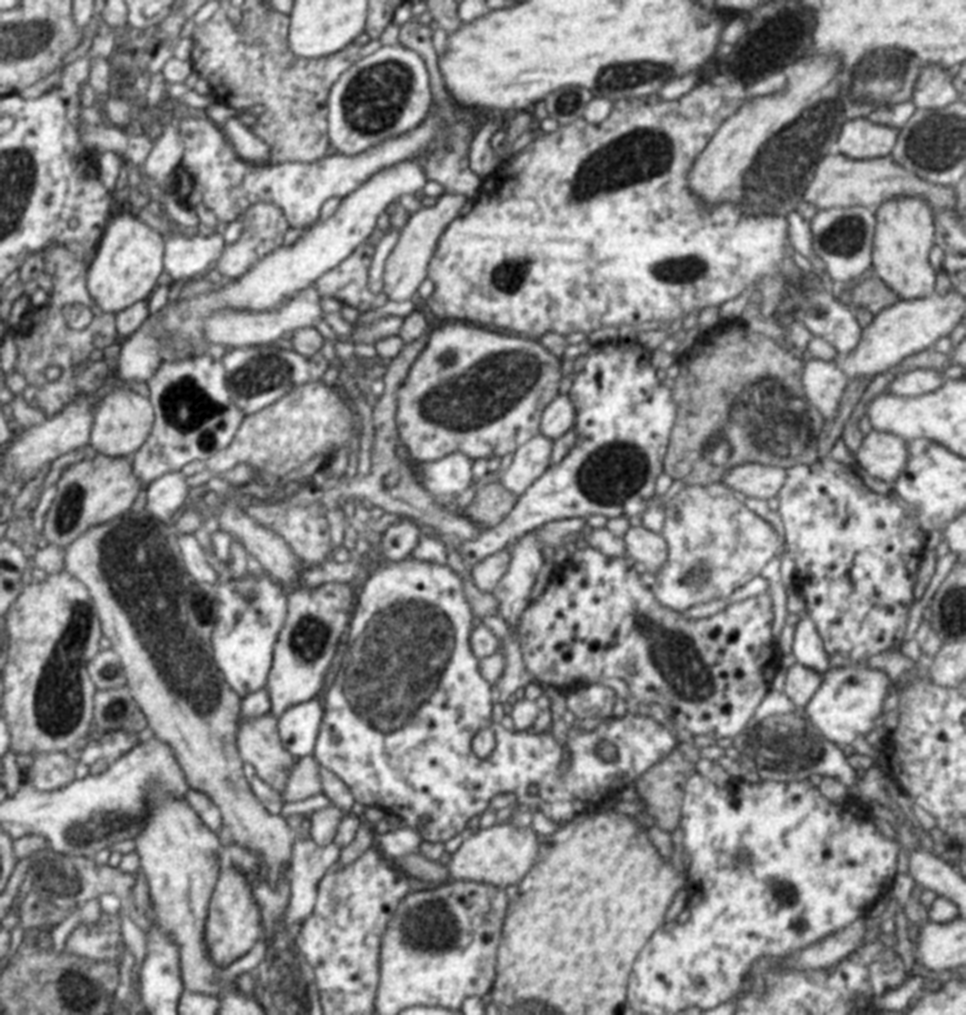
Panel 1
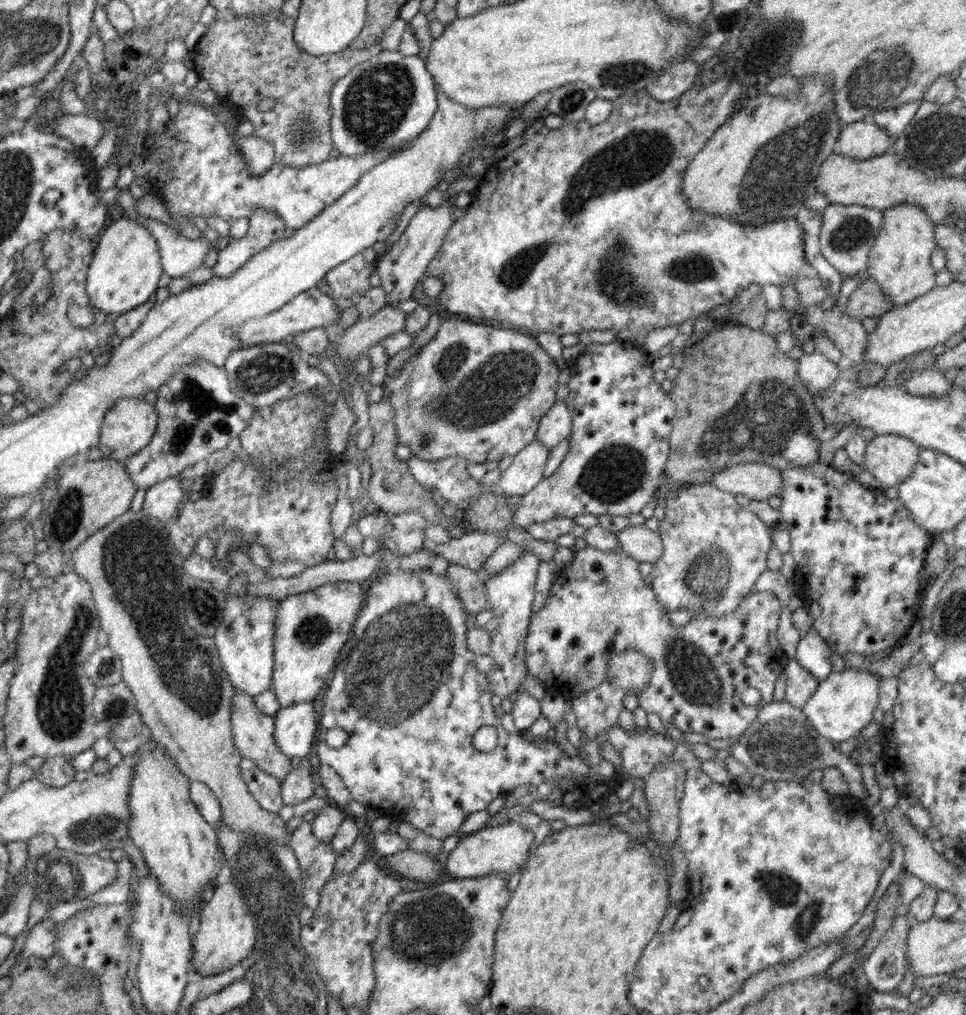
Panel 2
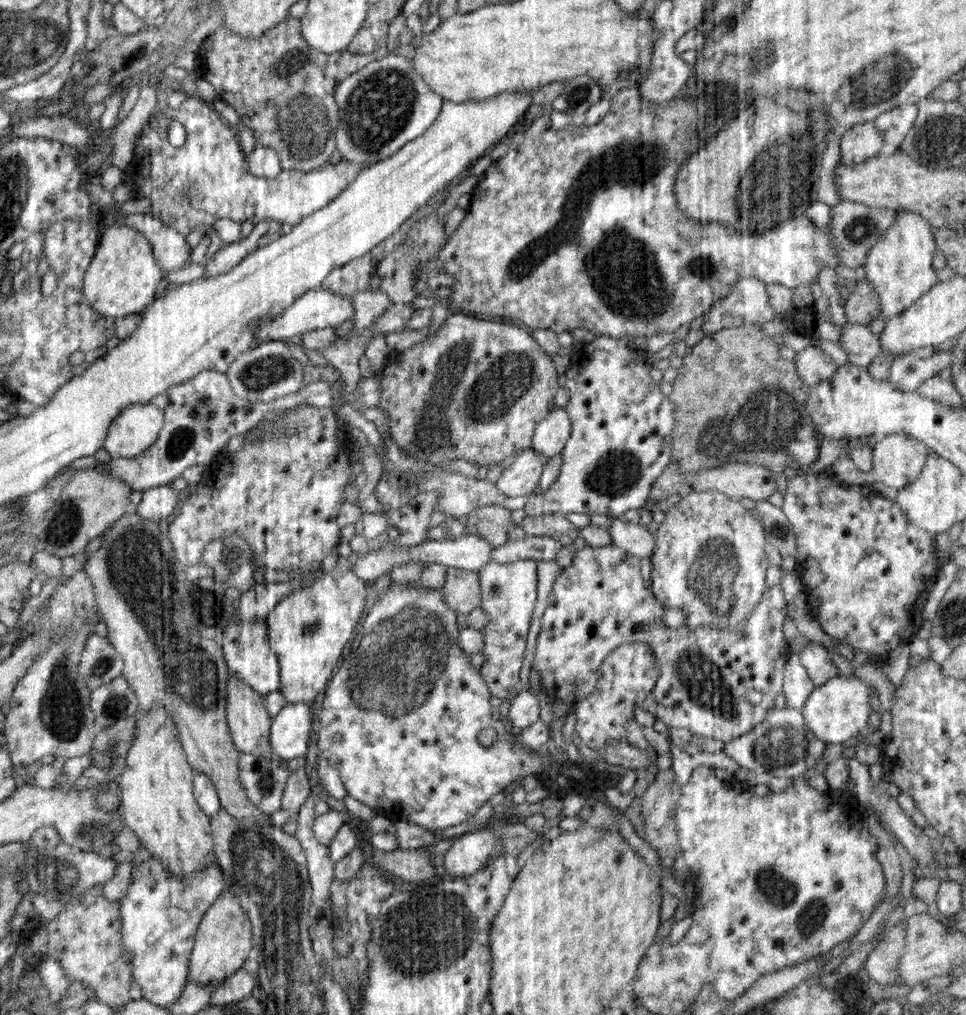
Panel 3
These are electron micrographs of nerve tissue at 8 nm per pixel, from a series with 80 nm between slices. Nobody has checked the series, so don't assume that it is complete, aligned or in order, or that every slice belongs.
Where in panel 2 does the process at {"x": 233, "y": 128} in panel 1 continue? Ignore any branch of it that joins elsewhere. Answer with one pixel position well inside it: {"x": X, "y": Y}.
{"x": 260, "y": 156}

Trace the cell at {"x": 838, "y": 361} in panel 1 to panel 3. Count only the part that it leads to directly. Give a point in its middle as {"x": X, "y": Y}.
{"x": 947, "y": 311}

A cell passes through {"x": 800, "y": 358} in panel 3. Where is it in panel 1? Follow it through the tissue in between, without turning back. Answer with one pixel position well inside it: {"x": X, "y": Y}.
{"x": 823, "y": 381}

